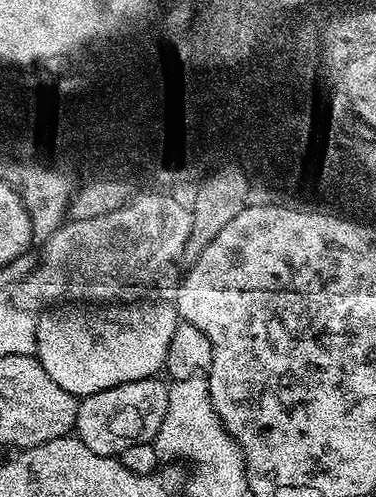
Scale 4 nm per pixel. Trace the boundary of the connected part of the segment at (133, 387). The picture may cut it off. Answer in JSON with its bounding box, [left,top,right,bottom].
[74,377,170,457]

